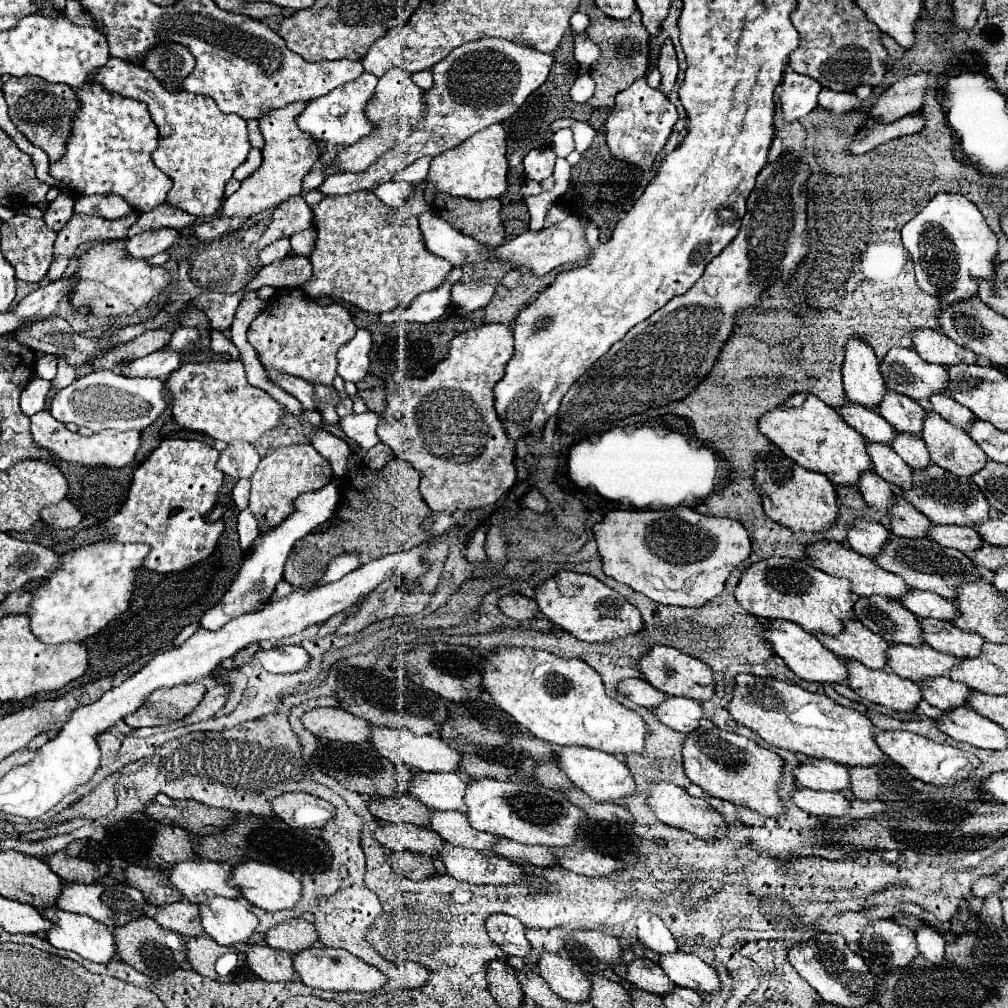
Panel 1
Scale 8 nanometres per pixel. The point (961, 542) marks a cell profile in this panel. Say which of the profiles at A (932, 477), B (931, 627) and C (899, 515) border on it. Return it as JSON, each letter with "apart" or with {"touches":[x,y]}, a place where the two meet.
{"A":{"touches":[954,524]},"B":"apart","C":{"touches":[929,530]}}

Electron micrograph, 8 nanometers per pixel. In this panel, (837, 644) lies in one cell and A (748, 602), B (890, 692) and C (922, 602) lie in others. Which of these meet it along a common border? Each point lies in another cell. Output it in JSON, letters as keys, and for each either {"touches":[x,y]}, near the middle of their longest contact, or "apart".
{"A":{"touches":[839,632]},"B":{"touches":[866,666]},"C":"apart"}

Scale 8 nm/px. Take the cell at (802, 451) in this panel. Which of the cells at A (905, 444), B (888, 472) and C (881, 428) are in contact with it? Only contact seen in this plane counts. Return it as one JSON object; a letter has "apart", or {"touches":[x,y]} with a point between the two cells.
{"A":"apart","B":{"touches":[869,456]},"C":{"touches":[851,426]}}

